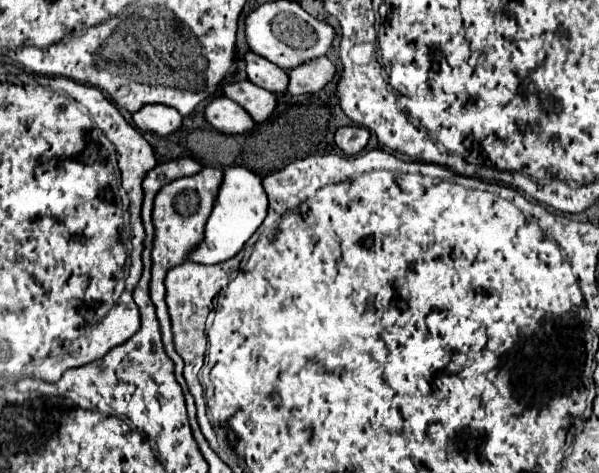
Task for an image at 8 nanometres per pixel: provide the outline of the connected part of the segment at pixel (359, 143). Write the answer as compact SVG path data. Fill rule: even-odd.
M342 126L336 130L336 146L348 154L360 154L370 140L370 132L362 126Z

